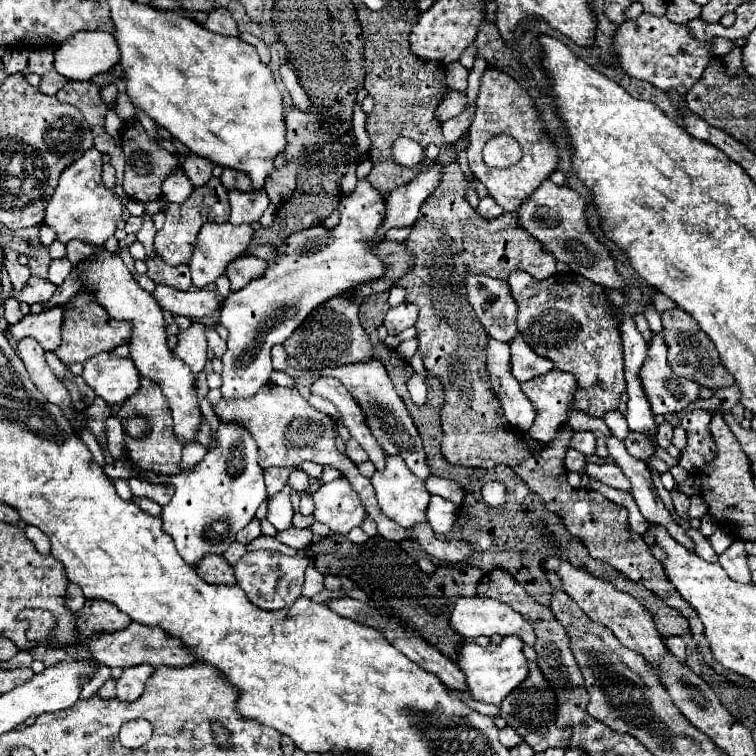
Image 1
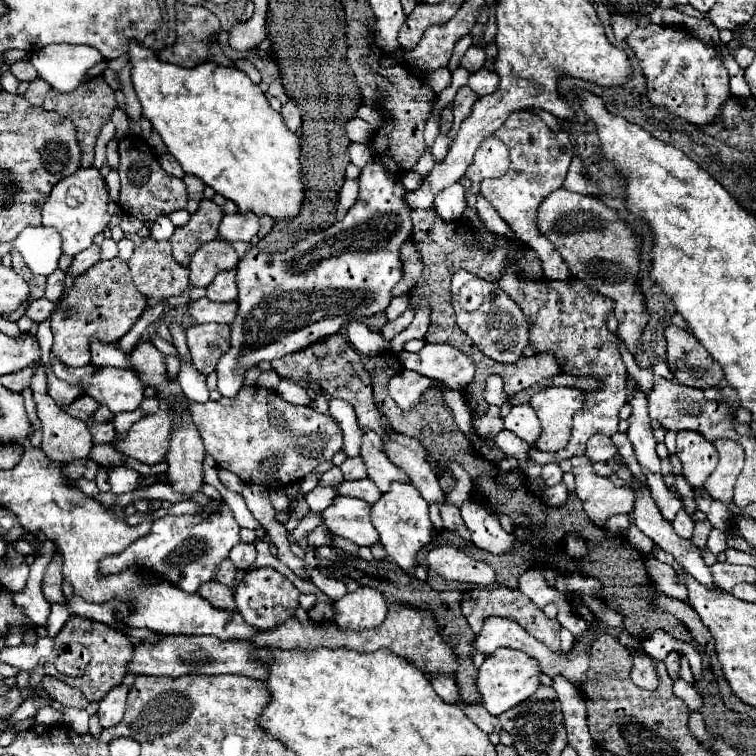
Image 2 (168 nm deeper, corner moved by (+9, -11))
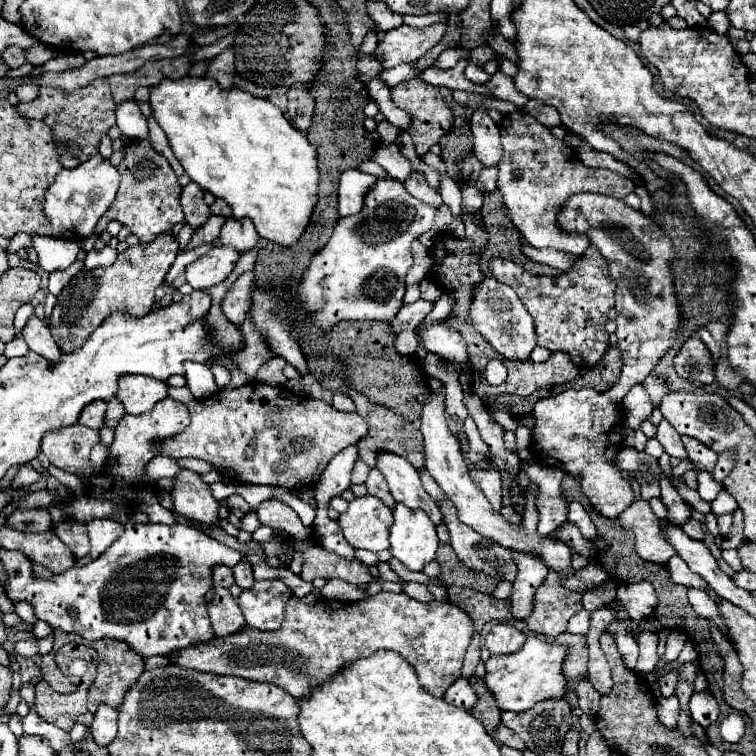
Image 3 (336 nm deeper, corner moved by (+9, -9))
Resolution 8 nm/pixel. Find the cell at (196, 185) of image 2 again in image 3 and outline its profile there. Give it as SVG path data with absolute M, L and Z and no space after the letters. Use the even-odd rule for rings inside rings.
M188 183L184 189L182 189L182 211L186 215L186 223L192 225L194 229L200 227L208 215L210 215L210 209L208 205L204 203L204 191L200 189L198 183Z

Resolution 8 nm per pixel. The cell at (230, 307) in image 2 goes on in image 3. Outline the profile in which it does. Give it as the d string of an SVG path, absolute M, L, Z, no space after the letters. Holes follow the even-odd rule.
M242 273L236 279L236 283L228 289L226 297L222 299L222 311L228 317L228 321L240 325L246 319L252 287L254 287L254 273Z

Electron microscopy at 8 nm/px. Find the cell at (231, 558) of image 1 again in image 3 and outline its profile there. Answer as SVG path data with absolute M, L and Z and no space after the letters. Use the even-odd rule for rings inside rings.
M220 565L214 569L214 585L222 585L226 589L230 589L234 585L234 575L232 575L232 569L226 567L226 565Z

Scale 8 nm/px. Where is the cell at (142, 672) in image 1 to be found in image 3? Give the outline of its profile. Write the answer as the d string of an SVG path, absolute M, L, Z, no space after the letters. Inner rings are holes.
M100 705L90 725L90 733L94 741L106 747L116 737L116 731L118 731L118 711L110 705Z

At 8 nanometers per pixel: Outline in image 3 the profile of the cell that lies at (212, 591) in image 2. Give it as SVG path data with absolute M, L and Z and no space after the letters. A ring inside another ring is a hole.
M214 587L214 597L208 603L208 615L216 637L232 635L246 625L236 599L224 587Z

